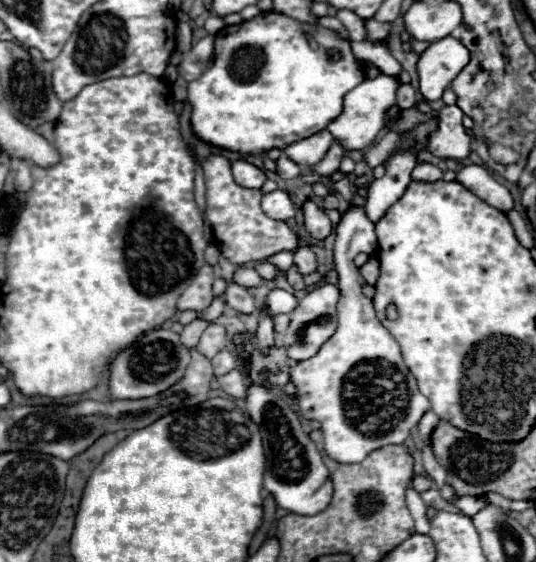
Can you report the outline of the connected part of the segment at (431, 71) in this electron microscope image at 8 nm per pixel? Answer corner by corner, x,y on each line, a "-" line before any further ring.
442,38
432,42
420,54
420,60
416,64
420,94
424,96
424,100
440,100
442,92
450,86
458,70
462,70
468,60
468,50
456,38

